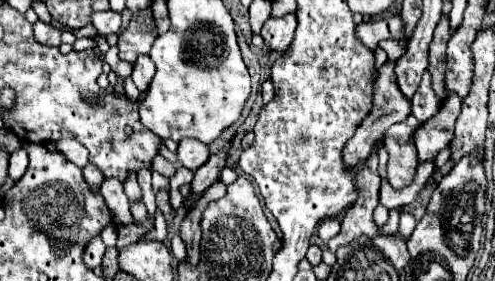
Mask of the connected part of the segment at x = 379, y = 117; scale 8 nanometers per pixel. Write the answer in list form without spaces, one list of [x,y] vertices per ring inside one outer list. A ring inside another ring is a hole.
[[[386,61],[380,69],[378,69],[378,81],[376,81],[376,93],[374,93],[374,107],[372,113],[364,119],[364,123],[358,127],[356,135],[346,143],[344,147],[344,163],[346,167],[352,167],[354,163],[366,159],[374,147],[384,139],[384,133],[388,131],[388,127],[392,127],[394,123],[402,123],[402,119],[406,119],[410,115],[410,99],[406,99],[402,95],[402,91],[398,91],[398,83],[394,73],[394,61]]]

